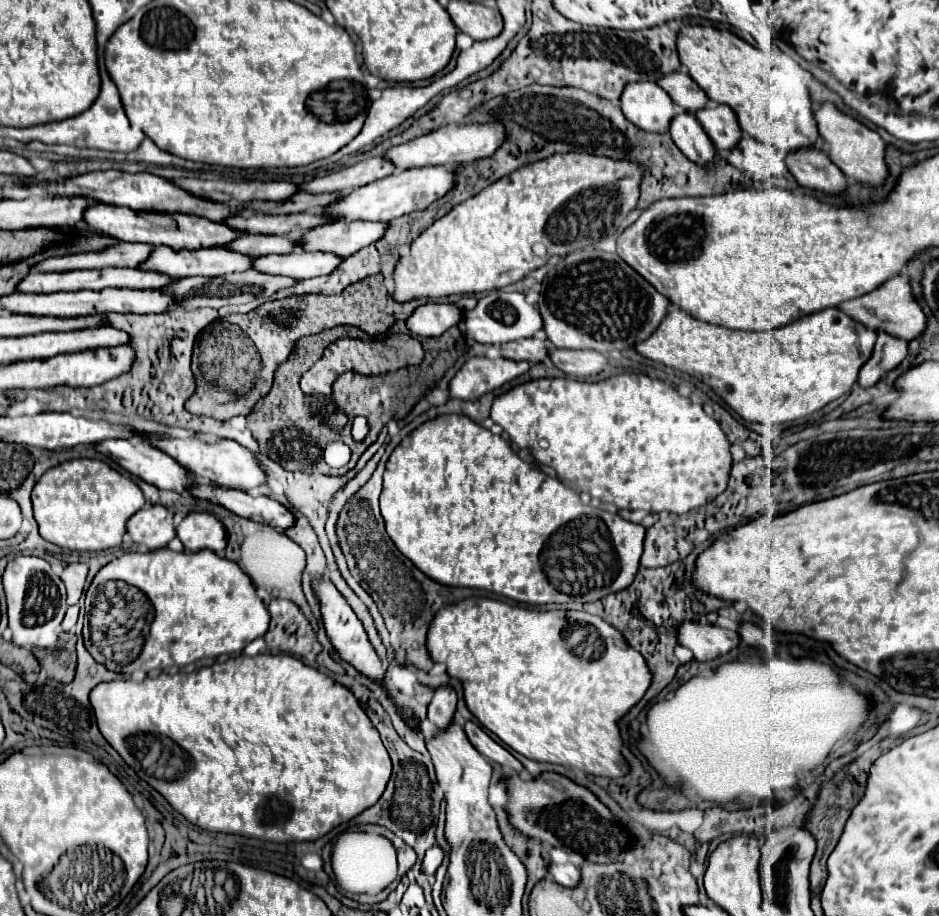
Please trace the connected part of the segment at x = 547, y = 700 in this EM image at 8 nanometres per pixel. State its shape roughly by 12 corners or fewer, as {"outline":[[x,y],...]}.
{"outline":[[472,596],[426,650],[514,752],[628,772],[652,676],[586,612]]}

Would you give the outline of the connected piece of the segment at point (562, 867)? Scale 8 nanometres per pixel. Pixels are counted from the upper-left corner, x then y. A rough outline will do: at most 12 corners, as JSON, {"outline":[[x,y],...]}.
{"outline":[[550,864],[550,876],[566,888],[580,884],[572,864]]}

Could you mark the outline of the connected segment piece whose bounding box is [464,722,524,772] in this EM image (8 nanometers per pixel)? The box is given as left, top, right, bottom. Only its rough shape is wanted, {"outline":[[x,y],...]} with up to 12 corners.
{"outline":[[466,722],[472,744],[488,760],[512,772],[522,766],[506,748],[492,740],[478,724]]}

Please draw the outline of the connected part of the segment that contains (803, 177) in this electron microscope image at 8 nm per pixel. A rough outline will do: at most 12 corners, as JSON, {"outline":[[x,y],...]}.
{"outline":[[818,146],[790,152],[786,168],[804,188],[846,188],[842,170]]}

